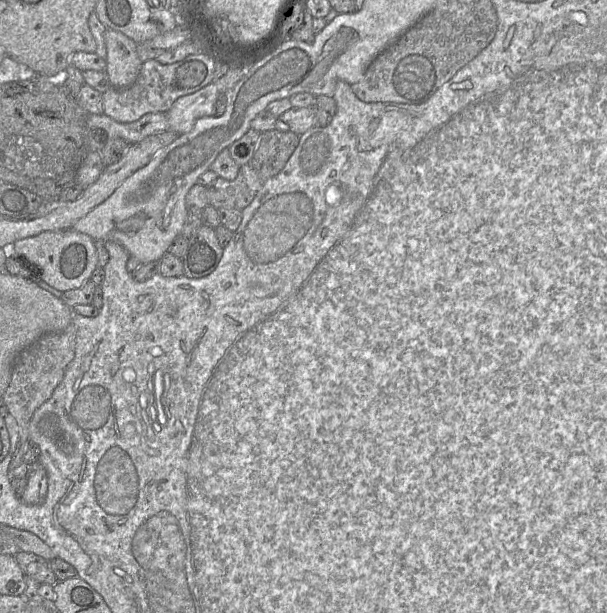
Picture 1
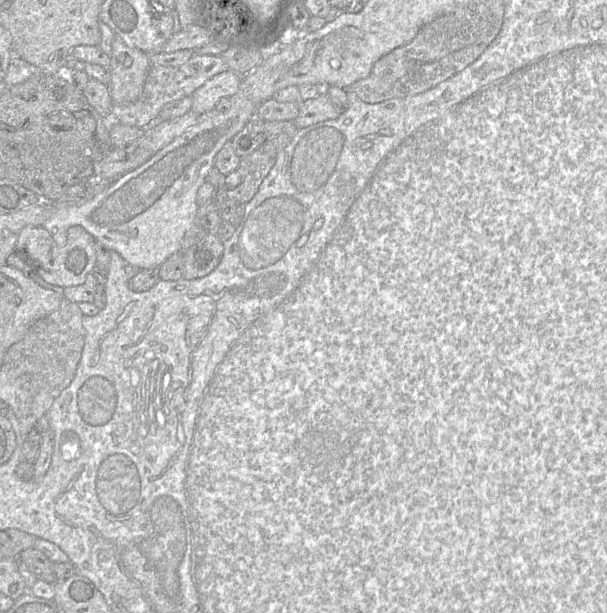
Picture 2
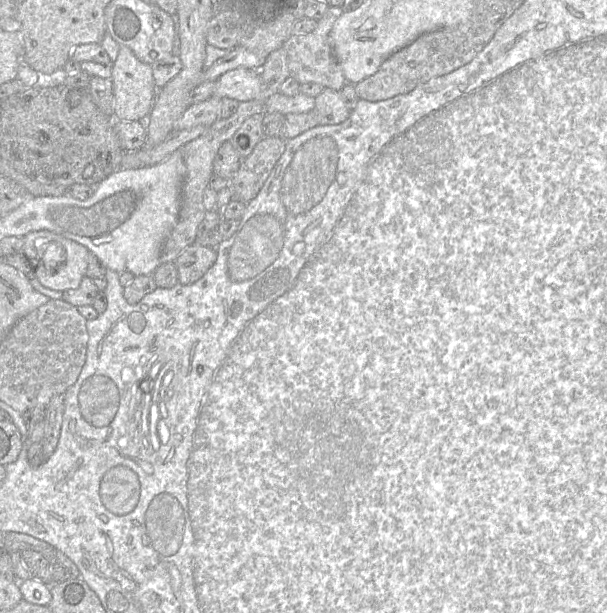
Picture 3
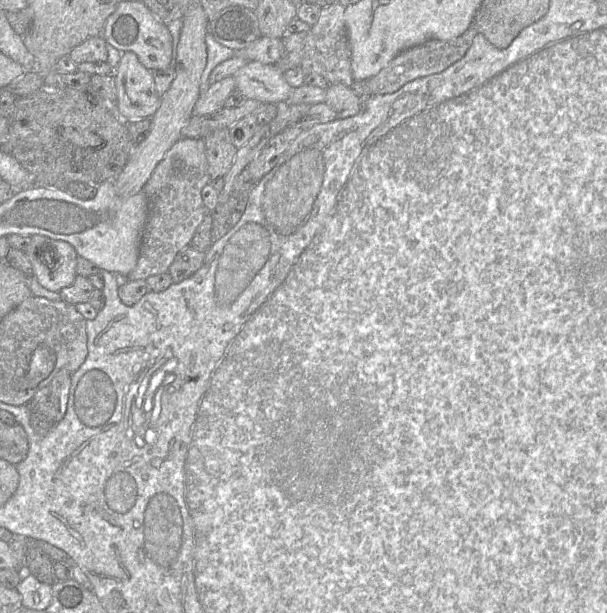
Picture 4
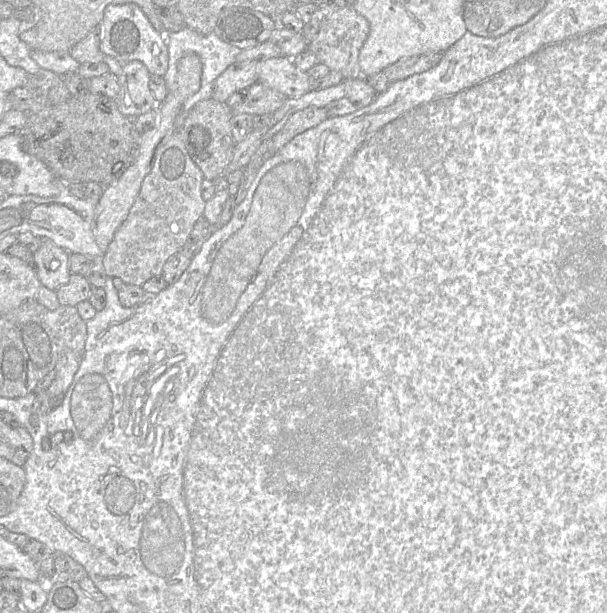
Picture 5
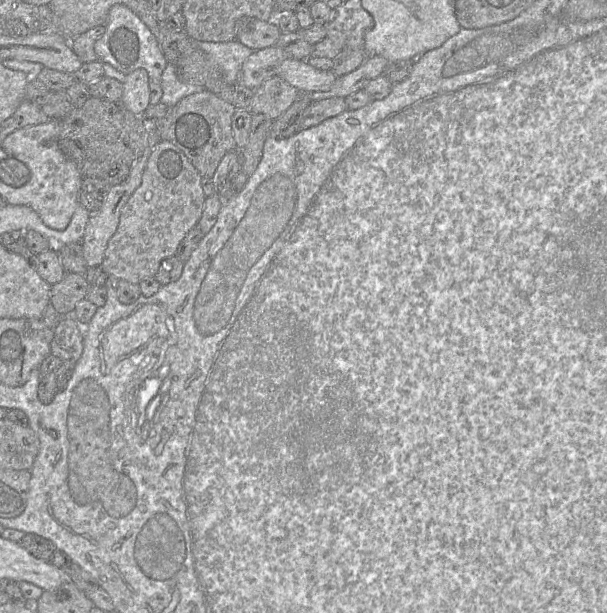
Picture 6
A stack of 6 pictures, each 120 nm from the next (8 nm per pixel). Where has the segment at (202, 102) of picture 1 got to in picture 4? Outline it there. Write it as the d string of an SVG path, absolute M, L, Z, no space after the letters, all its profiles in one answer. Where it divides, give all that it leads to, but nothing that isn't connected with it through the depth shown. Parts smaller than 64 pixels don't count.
M250 61L234 75L236 89L247 99L261 103L285 104L292 87L286 82L284 73L274 64Z

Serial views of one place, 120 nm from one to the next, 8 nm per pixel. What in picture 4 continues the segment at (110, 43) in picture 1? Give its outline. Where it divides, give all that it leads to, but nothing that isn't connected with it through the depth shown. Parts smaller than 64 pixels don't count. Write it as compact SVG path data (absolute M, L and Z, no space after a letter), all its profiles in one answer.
M133 52L122 53L113 72L117 101L114 112L123 120L150 118L160 106L154 78Z

